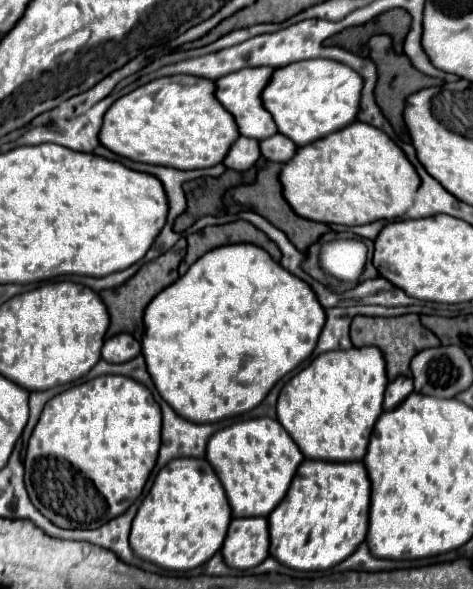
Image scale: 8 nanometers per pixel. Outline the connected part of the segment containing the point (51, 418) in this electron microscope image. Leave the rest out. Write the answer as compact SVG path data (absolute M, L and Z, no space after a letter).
M98 376L54 396L30 436L24 466L32 504L60 528L98 528L120 516L142 494L160 450L162 412L152 392L128 376Z

